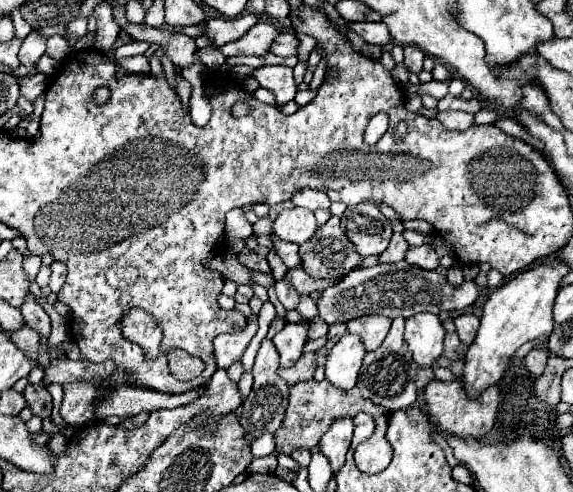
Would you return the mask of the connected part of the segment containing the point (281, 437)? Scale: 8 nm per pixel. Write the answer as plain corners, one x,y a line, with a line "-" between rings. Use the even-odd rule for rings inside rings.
309,379
305,383
297,383
295,387
291,387
289,393
289,407
287,407
287,415
283,421
283,427
277,431
275,435
275,455
291,455
297,449
311,449
319,443
319,439
323,437
323,433
331,427
331,423
339,417
355,417
359,411
369,413
379,431
387,431
387,423
389,423
389,411
381,405
375,405
371,401
367,401
357,387
353,387
351,391
341,391
337,387
333,387
331,383
327,383
327,379
323,381
315,381

